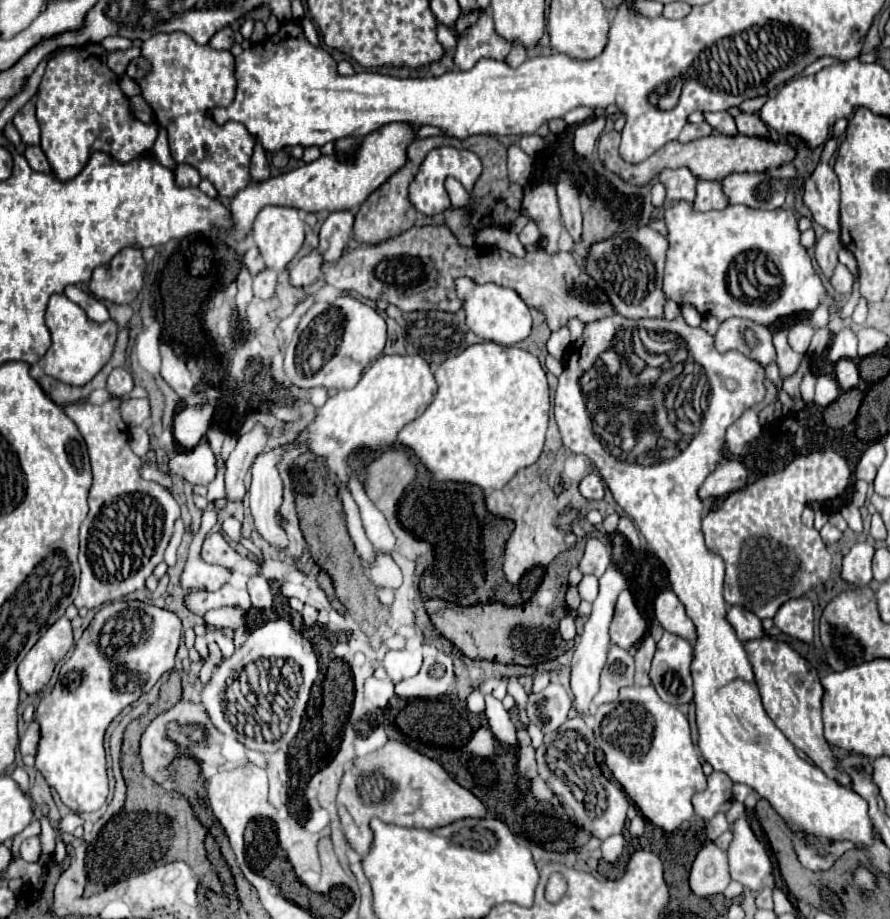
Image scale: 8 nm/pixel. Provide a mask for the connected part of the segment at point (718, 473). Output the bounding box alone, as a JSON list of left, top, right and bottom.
[698,459,748,499]

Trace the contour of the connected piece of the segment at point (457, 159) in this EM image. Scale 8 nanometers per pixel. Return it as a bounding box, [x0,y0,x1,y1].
[408,147,482,215]

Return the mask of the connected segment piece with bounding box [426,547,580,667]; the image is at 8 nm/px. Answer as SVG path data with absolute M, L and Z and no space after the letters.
M572 547L570 551L562 553L556 561L550 563L546 577L532 599L520 607L504 607L500 603L488 605L472 605L472 607L458 607L444 599L428 599L426 611L430 621L444 635L458 647L466 657L480 659L480 661L498 661L504 665L536 665L556 659L558 655L572 649L574 641L564 641L558 631L558 623L562 617L568 615L568 607L564 601L564 593L568 589L568 571L576 567L580 559L580 549Z

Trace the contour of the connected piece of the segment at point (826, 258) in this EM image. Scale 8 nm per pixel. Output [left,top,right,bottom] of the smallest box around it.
[814,231,842,279]

